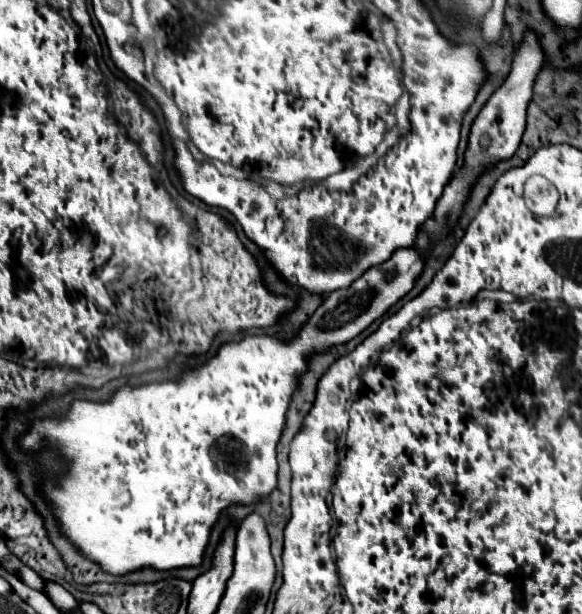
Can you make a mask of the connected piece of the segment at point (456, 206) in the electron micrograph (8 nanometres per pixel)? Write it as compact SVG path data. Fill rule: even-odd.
M527 31L523 45L513 59L509 77L489 97L471 127L463 167L457 169L451 181L445 185L443 197L437 201L433 217L429 217L429 221L419 227L415 245L411 249L397 249L385 263L367 269L359 279L353 281L353 285L329 293L323 305L311 315L309 323L303 325L295 341L285 345L271 337L245 337L239 343L223 345L217 357L185 373L177 383L123 387L107 403L75 401L65 419L45 419L33 423L31 431L21 437L21 445L25 449L37 449L41 441L51 441L59 445L61 453L69 459L69 471L57 483L57 487L45 485L43 491L53 503L53 513L61 521L63 531L87 557L97 561L107 573L113 575L139 567L175 569L199 565L209 539L209 529L217 521L221 509L231 504L256 504L259 495L269 495L277 487L277 441L285 425L285 413L295 389L295 379L301 371L305 371L305 357L317 349L327 351L335 345L335 341L351 341L371 321L379 319L391 305L395 305L413 289L415 281L425 269L425 261L431 255L431 249L441 243L457 225L479 175L499 161L511 159L519 149L523 129L527 125L527 105L531 101L533 83L541 67L543 51L539 49L535 33Z

